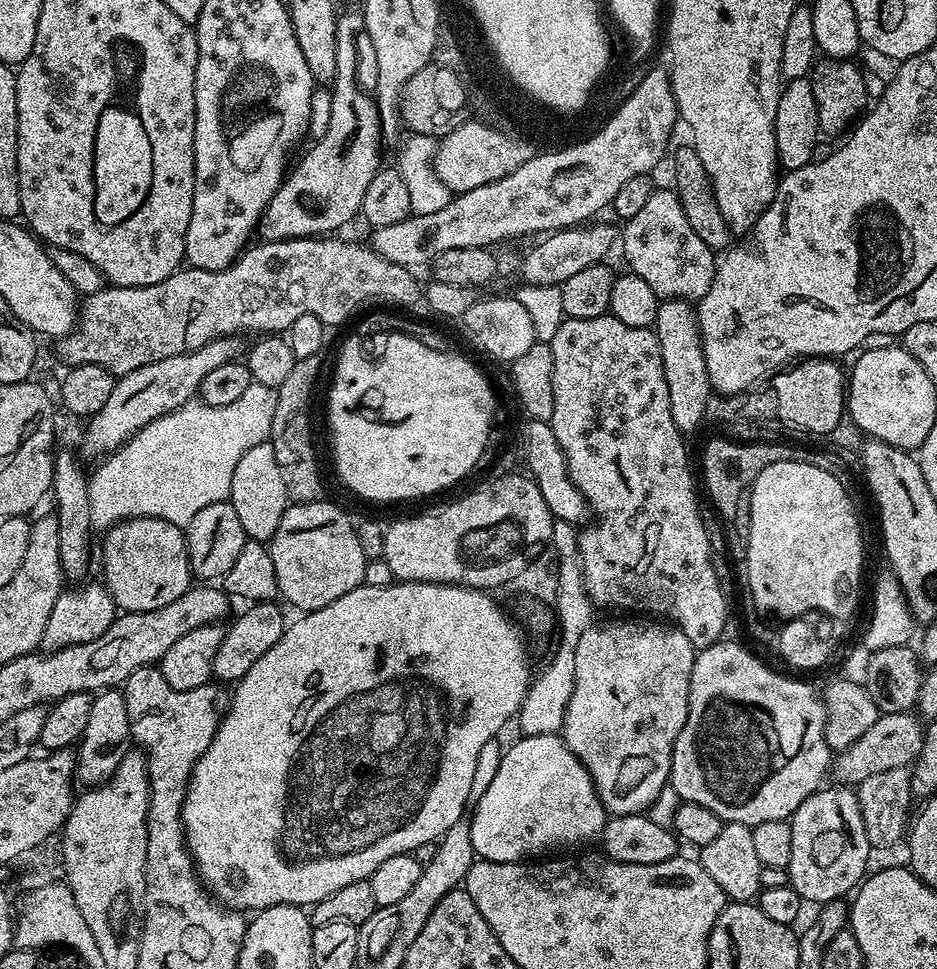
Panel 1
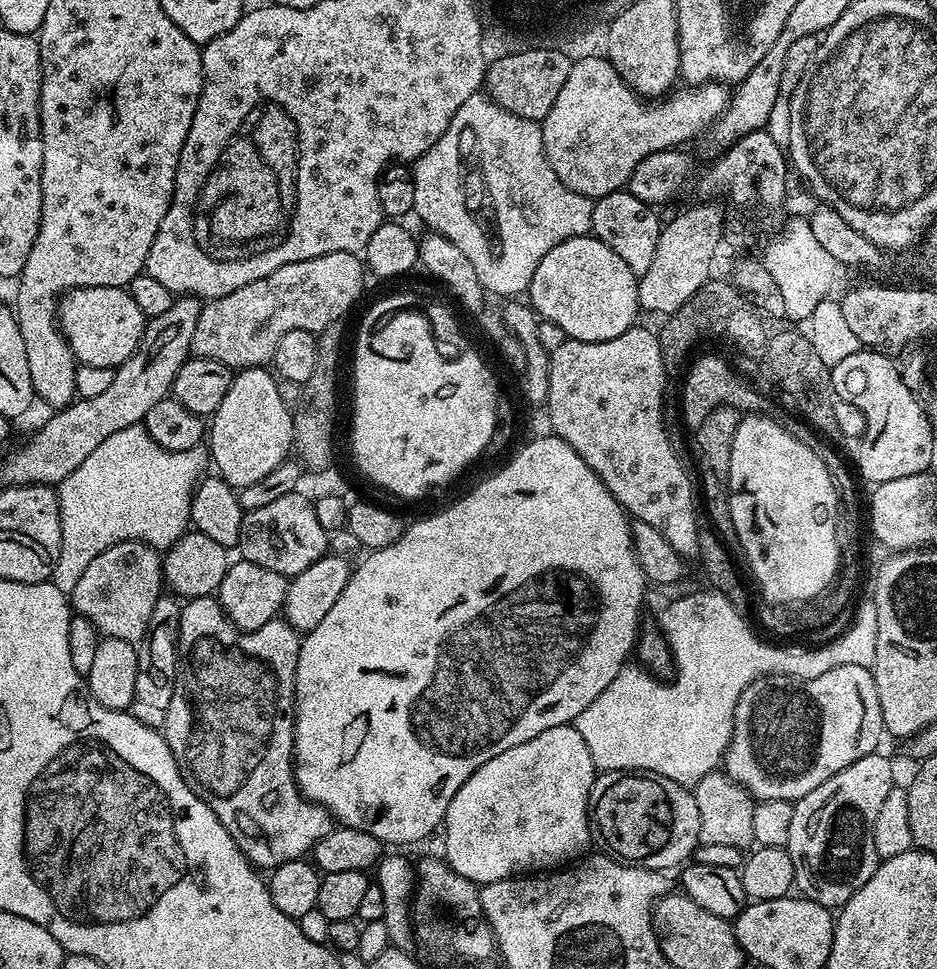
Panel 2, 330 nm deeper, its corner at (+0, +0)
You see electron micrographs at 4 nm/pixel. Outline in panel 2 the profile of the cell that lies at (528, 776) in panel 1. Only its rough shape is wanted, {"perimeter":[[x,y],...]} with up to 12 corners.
{"perimeter":[[572,724],[502,750],[450,798],[443,855],[471,884],[590,844],[597,775]]}

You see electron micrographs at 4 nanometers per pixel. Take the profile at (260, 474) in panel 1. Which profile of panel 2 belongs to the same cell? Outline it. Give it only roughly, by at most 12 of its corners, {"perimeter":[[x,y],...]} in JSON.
{"perimeter":[[267,367],[239,369],[206,436],[241,490],[294,448],[292,413]]}

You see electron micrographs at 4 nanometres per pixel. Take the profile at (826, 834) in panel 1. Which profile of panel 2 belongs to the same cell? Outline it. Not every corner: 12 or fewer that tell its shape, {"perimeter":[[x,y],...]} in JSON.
{"perimeter":[[874,751],[795,801],[803,899],[839,910],[880,864],[894,786]]}

